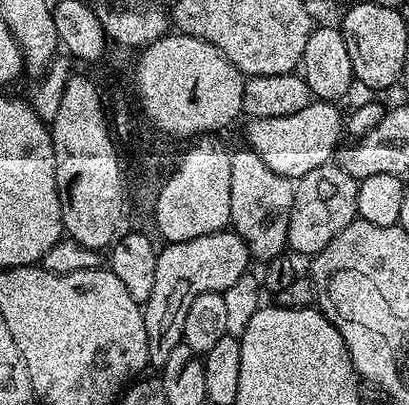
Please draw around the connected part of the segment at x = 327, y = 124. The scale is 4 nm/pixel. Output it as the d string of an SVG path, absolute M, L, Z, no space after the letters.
M314 100L307 107L303 107L303 111L295 111L295 115L283 115L282 117L276 117L275 119L253 119L248 122L249 124L249 141L247 141L248 148L251 148L255 151L255 155L259 155L259 159L263 159L263 163L267 163L267 167L271 167L271 171L275 171L275 175L283 175L284 177L288 177L290 179L296 179L302 177L303 175L307 175L307 171L311 171L315 167L319 167L320 165L330 164L334 160L335 154L338 152L339 144L337 145L337 140L340 139L341 133L343 137L343 113L341 117L341 113L336 104L327 102L327 101L319 101Z

